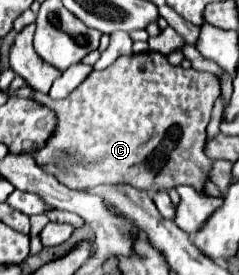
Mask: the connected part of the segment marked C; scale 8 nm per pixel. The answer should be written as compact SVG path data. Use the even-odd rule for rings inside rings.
M159 52L120 56L109 68L91 72L65 100L53 100L47 94L33 92L32 99L55 110L59 124L57 134L43 150L35 154L37 164L53 174L61 184L129 184L145 192L169 190L179 184L189 184L203 192L203 182L213 160L205 158L203 146L207 140L207 124L211 118L213 104L219 96L217 78L209 72L199 70L175 70L167 57ZM67 156L77 160L61 168L61 158Z

